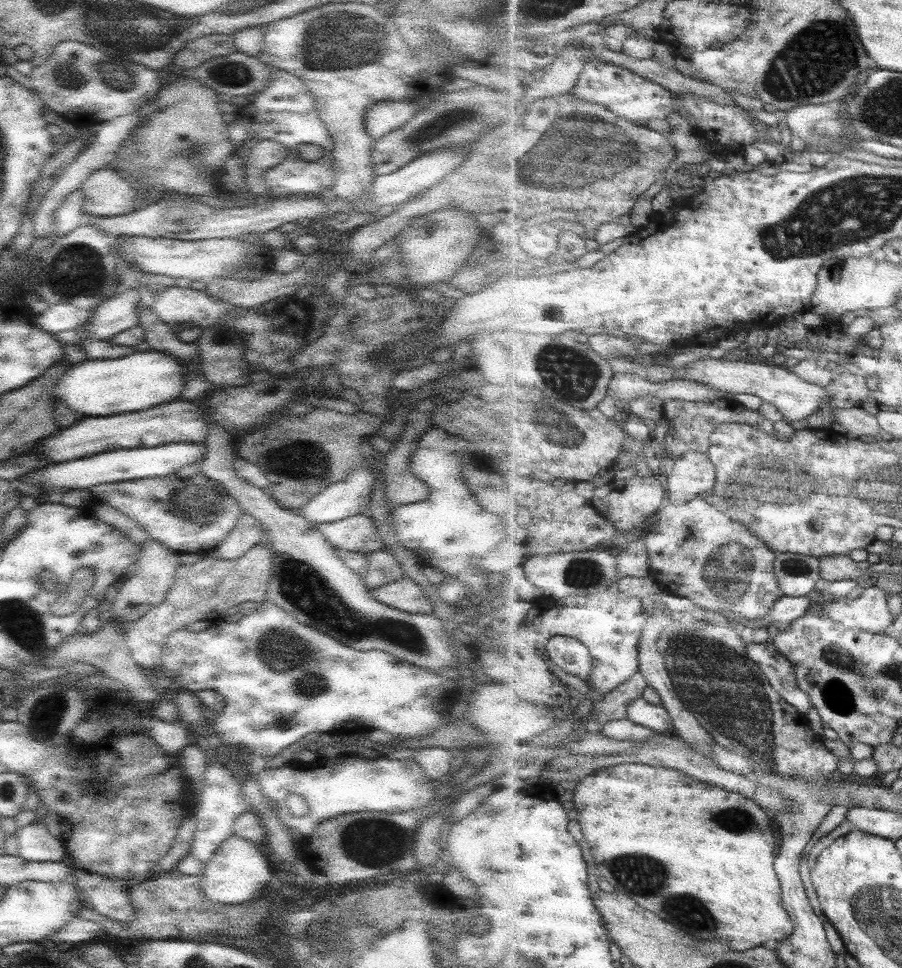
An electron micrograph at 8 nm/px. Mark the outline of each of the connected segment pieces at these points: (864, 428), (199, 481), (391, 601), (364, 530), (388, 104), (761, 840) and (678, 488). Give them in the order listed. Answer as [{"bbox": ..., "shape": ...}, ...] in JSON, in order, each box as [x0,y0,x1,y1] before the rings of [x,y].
[{"bbox":[832,407,880,436],"shape":[[[862,407],[836,408],[832,412],[832,418],[836,424],[844,427],[851,436],[873,436],[880,429],[878,418],[871,415]]]},{"bbox":[91,470,245,553],"shape":[[[199,470],[191,477],[179,478],[175,473],[167,476],[103,483],[91,488],[91,498],[113,507],[115,510],[131,517],[146,534],[158,540],[172,551],[180,553],[203,553],[215,549],[231,532],[233,525],[245,513],[238,502],[227,495],[221,484],[202,475]]]},{"bbox":[370,575,437,613],"shape":[[[406,575],[371,589],[370,592],[379,602],[408,613],[437,612],[422,587]]]},{"bbox":[314,514,383,553],"shape":[[[355,514],[332,523],[314,524],[336,550],[368,553],[383,549],[373,518]]]},{"bbox":[364,100,415,141],"shape":[[[380,100],[365,113],[364,127],[375,141],[403,126],[415,114],[415,100]]]},{"bbox":[573,764,795,952],"shape":[[[621,764],[621,766],[609,766],[609,768],[603,768],[603,770],[596,770],[591,776],[586,776],[578,781],[574,788],[573,798],[575,798],[574,806],[579,810],[579,822],[583,822],[581,826],[583,826],[585,838],[591,844],[593,858],[595,858],[601,874],[609,882],[613,882],[617,892],[627,894],[644,909],[649,909],[651,912],[664,917],[665,920],[675,924],[677,928],[688,932],[698,940],[720,940],[729,948],[739,952],[759,947],[767,940],[774,940],[779,943],[791,936],[795,925],[792,921],[792,916],[784,907],[782,888],[774,867],[775,856],[778,853],[777,832],[775,832],[775,826],[773,826],[775,822],[771,820],[769,811],[765,810],[761,805],[757,806],[749,797],[719,785],[707,784],[707,782],[697,779],[691,780],[688,774],[677,772],[677,770],[653,768],[653,766],[647,766],[647,764]]]},{"bbox":[664,451,717,505],"shape":[[[689,451],[674,458],[672,471],[664,476],[669,504],[683,505],[708,495],[717,482],[716,468],[707,453]]]}]

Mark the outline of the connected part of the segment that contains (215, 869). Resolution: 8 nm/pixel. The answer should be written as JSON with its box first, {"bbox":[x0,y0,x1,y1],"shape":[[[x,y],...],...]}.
{"bbox":[201,834,271,904],"shape":[[[231,834],[229,838],[223,840],[221,846],[215,850],[215,854],[206,862],[201,877],[203,894],[219,904],[239,904],[253,898],[271,878],[271,869],[263,854],[265,849],[259,845]]]}

